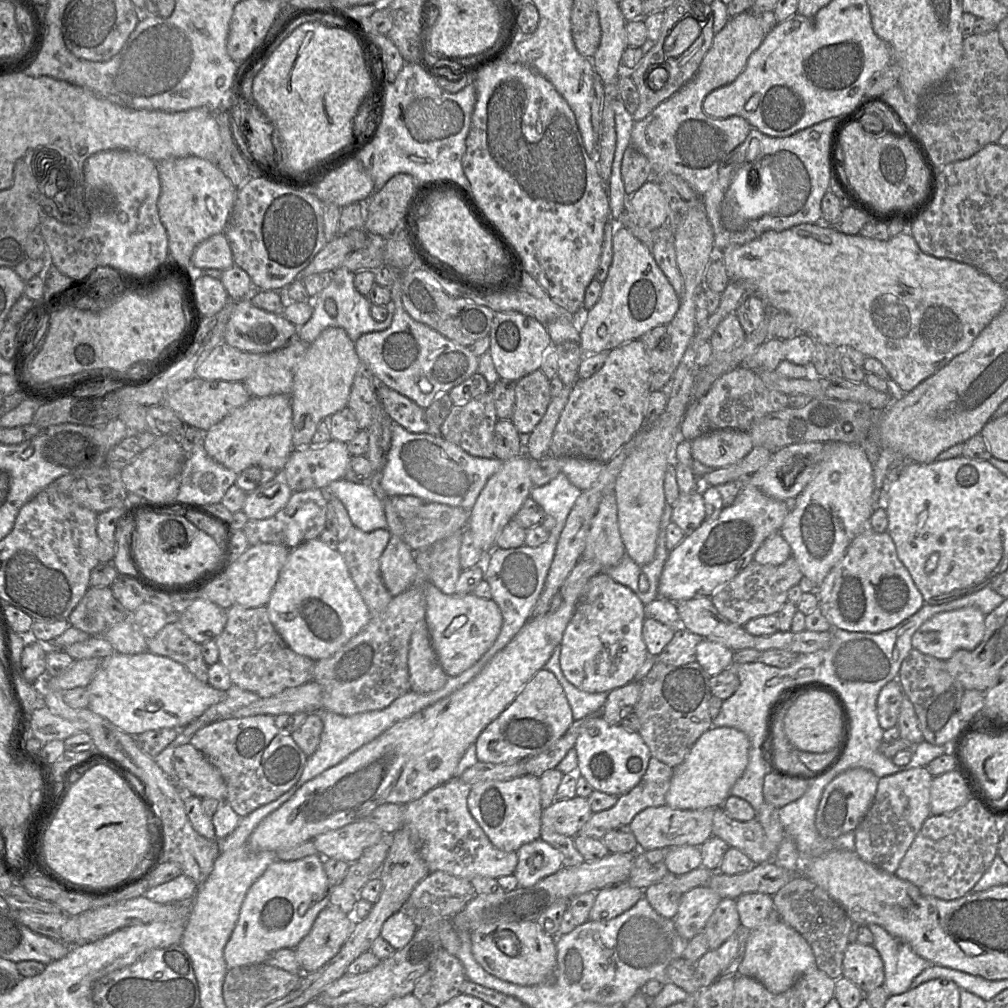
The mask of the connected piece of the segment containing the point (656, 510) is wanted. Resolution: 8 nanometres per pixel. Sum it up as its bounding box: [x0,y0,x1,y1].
[616,342,695,565]

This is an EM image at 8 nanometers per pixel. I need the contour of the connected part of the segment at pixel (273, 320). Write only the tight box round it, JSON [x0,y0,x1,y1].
[223,298,298,353]

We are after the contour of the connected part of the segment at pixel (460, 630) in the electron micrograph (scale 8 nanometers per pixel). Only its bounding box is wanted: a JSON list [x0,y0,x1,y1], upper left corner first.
[423,583,503,677]

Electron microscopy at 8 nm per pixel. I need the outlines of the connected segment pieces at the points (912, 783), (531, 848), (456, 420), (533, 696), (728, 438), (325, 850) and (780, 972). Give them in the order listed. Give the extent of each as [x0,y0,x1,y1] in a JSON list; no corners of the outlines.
[[854,767,933,874],[514,838,563,887],[440,394,498,458],[475,669,573,764],[691,430,754,469],[312,819,383,864],[738,919,815,993]]

